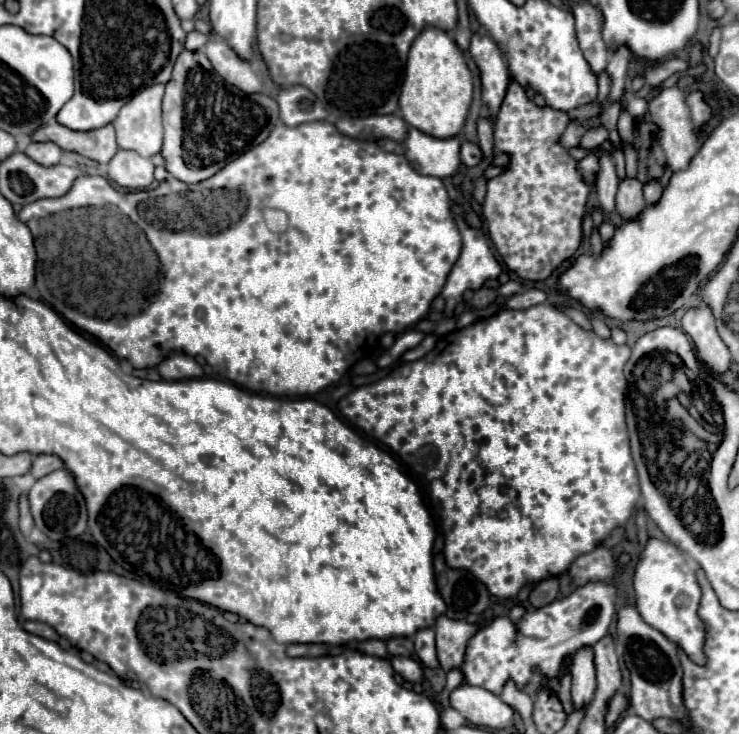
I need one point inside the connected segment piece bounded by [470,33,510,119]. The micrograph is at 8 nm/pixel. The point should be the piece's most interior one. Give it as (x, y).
(486, 53)

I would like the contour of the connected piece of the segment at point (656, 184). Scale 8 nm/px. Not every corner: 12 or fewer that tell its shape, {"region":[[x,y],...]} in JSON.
{"region":[[650,179],[644,185],[646,203],[656,203],[662,195],[662,183]]}

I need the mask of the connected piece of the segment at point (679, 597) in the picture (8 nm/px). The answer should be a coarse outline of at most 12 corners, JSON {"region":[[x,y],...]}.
{"region":[[648,537],[634,571],[642,619],[706,665],[694,563]]}

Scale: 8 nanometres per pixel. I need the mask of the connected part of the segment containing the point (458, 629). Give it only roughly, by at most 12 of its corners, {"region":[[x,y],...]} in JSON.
{"region":[[436,619],[436,655],[442,671],[462,665],[476,625]]}

